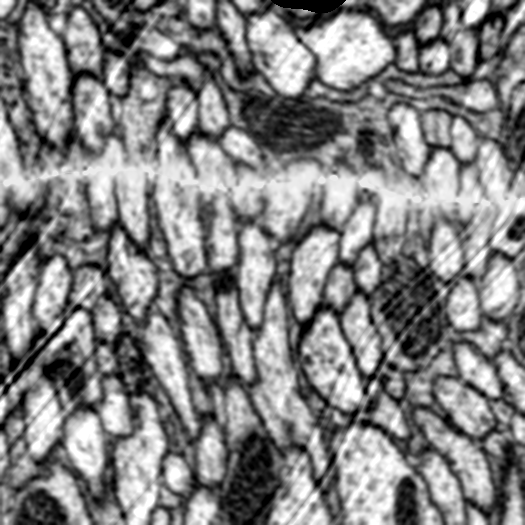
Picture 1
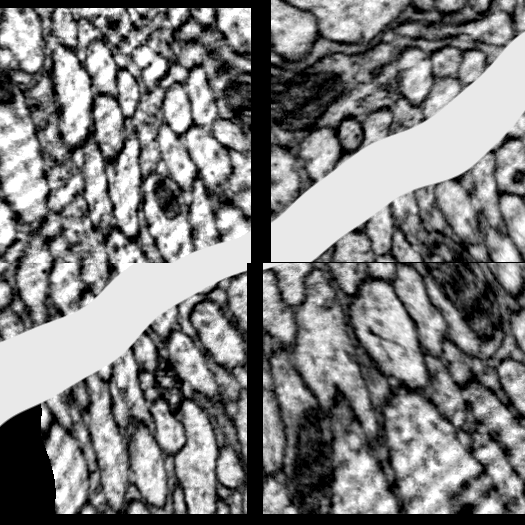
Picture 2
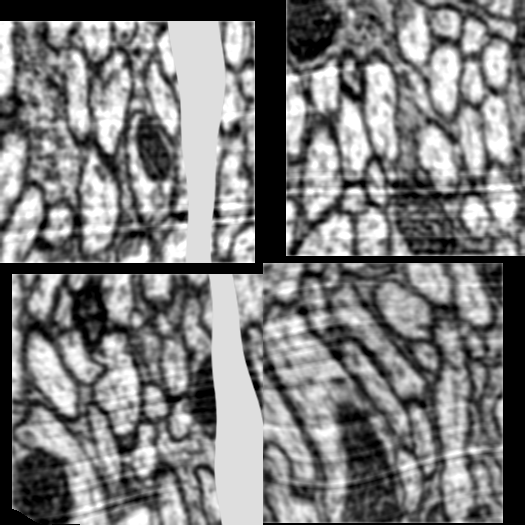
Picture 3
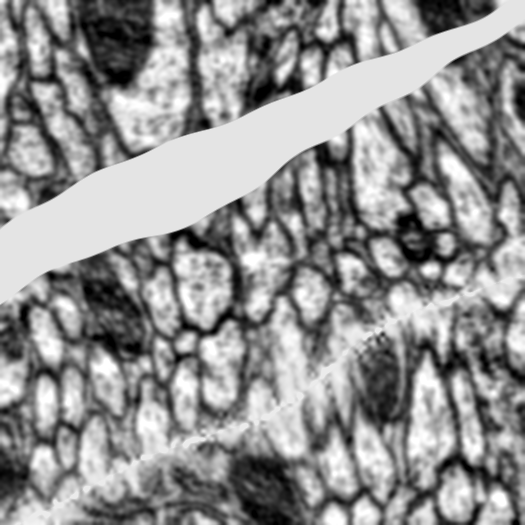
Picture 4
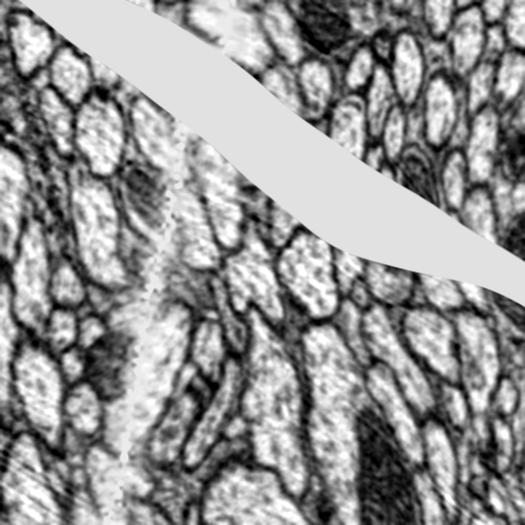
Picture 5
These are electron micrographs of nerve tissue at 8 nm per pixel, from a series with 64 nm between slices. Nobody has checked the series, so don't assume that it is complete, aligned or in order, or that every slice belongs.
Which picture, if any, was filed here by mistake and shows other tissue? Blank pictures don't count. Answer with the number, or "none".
none

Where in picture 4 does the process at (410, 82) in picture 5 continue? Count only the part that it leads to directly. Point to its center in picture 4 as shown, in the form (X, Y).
(152, 420)

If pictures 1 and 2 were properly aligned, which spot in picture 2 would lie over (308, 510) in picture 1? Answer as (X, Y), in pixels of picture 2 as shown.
(370, 503)

